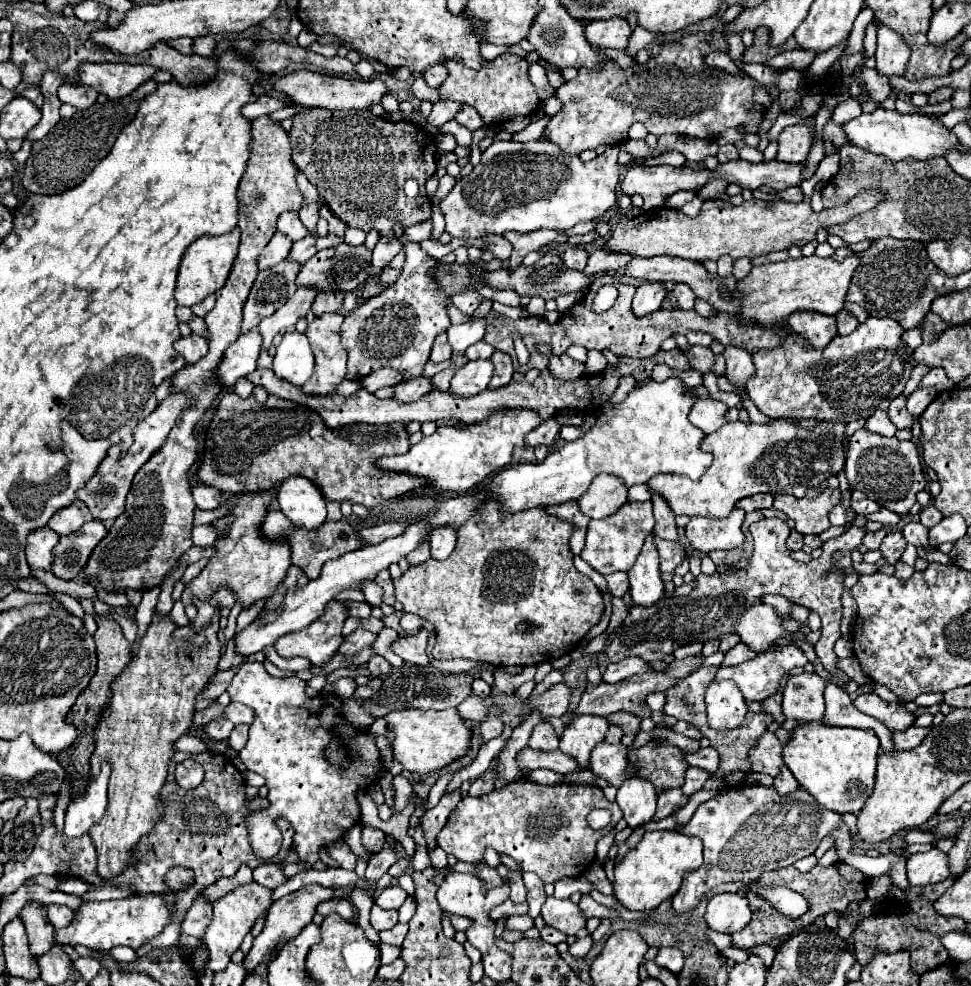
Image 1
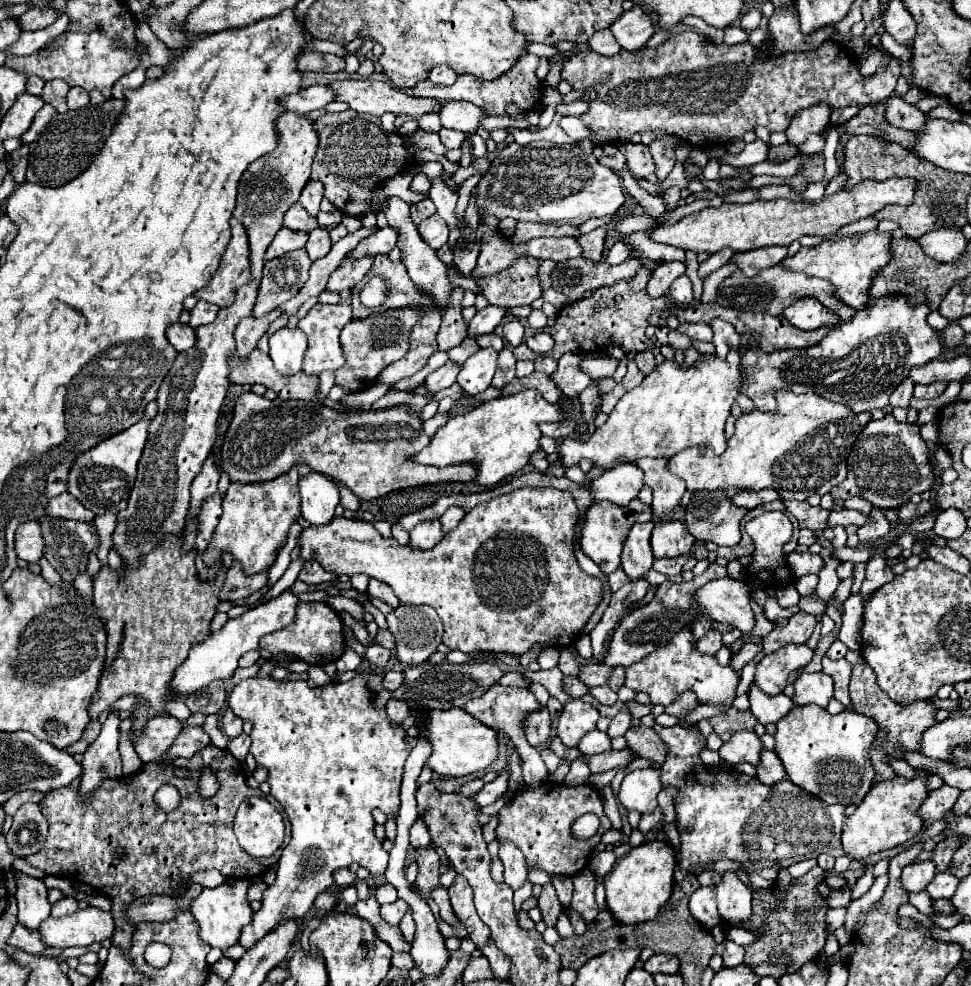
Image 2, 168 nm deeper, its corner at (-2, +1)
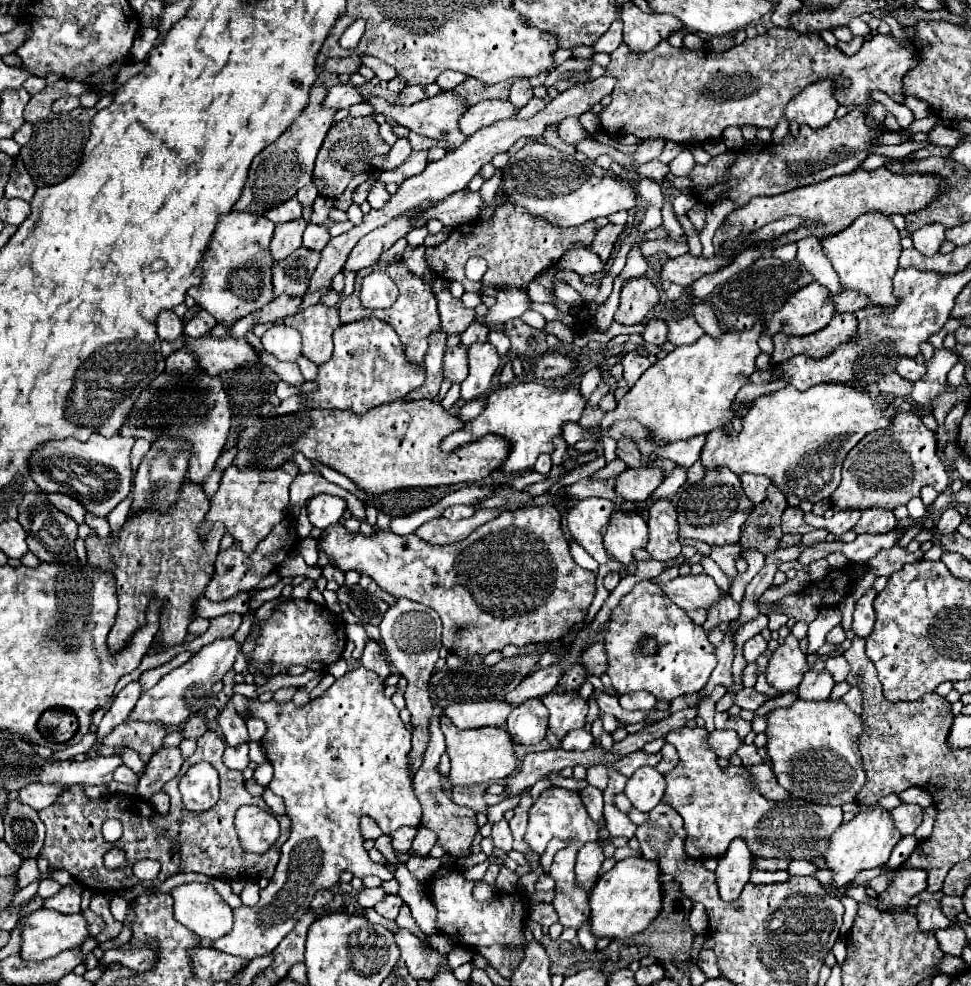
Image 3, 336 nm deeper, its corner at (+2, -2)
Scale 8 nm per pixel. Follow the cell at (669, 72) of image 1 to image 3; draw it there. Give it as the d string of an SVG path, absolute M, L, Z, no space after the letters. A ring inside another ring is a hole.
M770 28L766 34L746 38L742 44L728 52L716 54L708 50L688 50L684 46L674 48L666 40L648 52L630 52L626 44L620 44L606 66L606 76L614 76L616 88L612 90L612 102L598 112L600 126L610 136L634 134L636 138L662 138L678 144L702 144L706 140L722 138L724 128L752 124L756 128L776 128L786 104L808 84L818 80L830 80L834 84L834 98L842 106L866 106L872 102L870 94L880 90L898 103L904 102L904 74L914 68L918 54L910 46L902 46L894 36L876 34L870 42L864 42L860 52L846 56L836 46L828 46L820 36L798 36L788 28ZM838 78L846 78L850 84L838 84Z

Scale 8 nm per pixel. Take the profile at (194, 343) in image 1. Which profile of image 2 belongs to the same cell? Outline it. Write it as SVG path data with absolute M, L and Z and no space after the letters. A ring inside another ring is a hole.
M172 323L168 329L166 329L166 337L168 341L172 343L172 347L176 351L186 351L194 345L196 341L196 333L192 327L188 325L182 325L182 323Z

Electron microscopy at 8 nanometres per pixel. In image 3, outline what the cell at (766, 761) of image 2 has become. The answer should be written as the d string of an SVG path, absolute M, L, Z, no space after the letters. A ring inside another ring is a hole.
M742 744L742 748L738 748L736 754L742 758L742 764L744 764L746 768L752 768L752 766L756 766L756 764L768 762L768 760L764 760L764 758L758 754L758 748L756 748L754 744L752 744L752 746Z

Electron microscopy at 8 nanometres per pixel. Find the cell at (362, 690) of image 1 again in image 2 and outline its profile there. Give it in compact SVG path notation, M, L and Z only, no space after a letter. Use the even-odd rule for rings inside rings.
M388 671L384 673L384 689L398 689L402 685L402 673L396 673L396 671Z

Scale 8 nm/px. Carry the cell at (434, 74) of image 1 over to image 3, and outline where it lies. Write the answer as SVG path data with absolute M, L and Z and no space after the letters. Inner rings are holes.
M448 70L448 72L442 72L442 74L438 76L436 84L438 84L442 90L452 90L452 88L456 88L462 80L464 80L462 72L452 72L452 70Z

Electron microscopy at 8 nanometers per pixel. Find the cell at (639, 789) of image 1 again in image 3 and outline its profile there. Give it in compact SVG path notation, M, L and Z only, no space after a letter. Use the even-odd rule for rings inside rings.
M642 766L630 776L624 794L628 796L636 810L650 812L660 802L664 788L666 788L664 776L656 772L656 768L652 766Z

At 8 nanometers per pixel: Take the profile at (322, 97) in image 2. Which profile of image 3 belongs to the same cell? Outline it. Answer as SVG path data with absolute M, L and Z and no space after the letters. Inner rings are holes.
M338 84L328 88L326 98L322 100L322 106L338 110L338 108L350 108L352 104L358 104L358 102L362 102L362 94L354 86Z

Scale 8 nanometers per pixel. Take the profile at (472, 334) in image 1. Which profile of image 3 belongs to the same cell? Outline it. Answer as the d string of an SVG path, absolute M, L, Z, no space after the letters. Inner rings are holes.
M502 288L496 294L496 304L488 308L488 314L484 316L484 326L498 328L506 324L512 318L520 318L528 310L528 294L520 288Z

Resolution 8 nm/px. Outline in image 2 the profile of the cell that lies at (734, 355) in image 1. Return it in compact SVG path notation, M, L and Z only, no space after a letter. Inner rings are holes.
M718 319L718 321L712 321L710 327L714 331L712 343L716 347L716 355L718 357L724 359L732 347L740 347L740 335L738 335L738 331L730 323Z

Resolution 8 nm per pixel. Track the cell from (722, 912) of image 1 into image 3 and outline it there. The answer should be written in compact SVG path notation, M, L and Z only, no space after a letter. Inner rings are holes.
M734 840L726 854L718 860L716 868L716 884L720 898L724 902L734 902L746 882L750 880L752 870L752 856L744 844L744 840Z

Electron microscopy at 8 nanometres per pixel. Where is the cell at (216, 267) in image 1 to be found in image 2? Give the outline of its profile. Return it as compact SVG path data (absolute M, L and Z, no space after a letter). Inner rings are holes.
M232 217L232 237L222 255L222 261L216 269L216 275L210 279L206 287L196 291L198 299L214 303L218 307L232 305L234 293L244 285L250 283L250 245L246 237L244 225Z

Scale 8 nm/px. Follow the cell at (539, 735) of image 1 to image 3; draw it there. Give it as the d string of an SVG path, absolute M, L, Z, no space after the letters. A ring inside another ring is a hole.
M532 698L514 708L508 716L508 734L516 744L538 744L548 728L548 712L540 698Z

